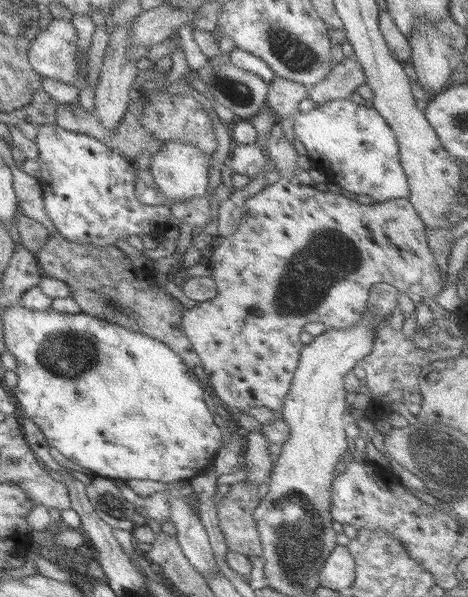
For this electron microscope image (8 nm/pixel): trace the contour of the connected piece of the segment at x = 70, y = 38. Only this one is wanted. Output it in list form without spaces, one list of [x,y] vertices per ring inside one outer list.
[[[52,19],[43,32],[37,31],[27,50],[27,62],[41,79],[63,82],[75,87],[79,82],[74,61],[77,36],[71,22]]]

